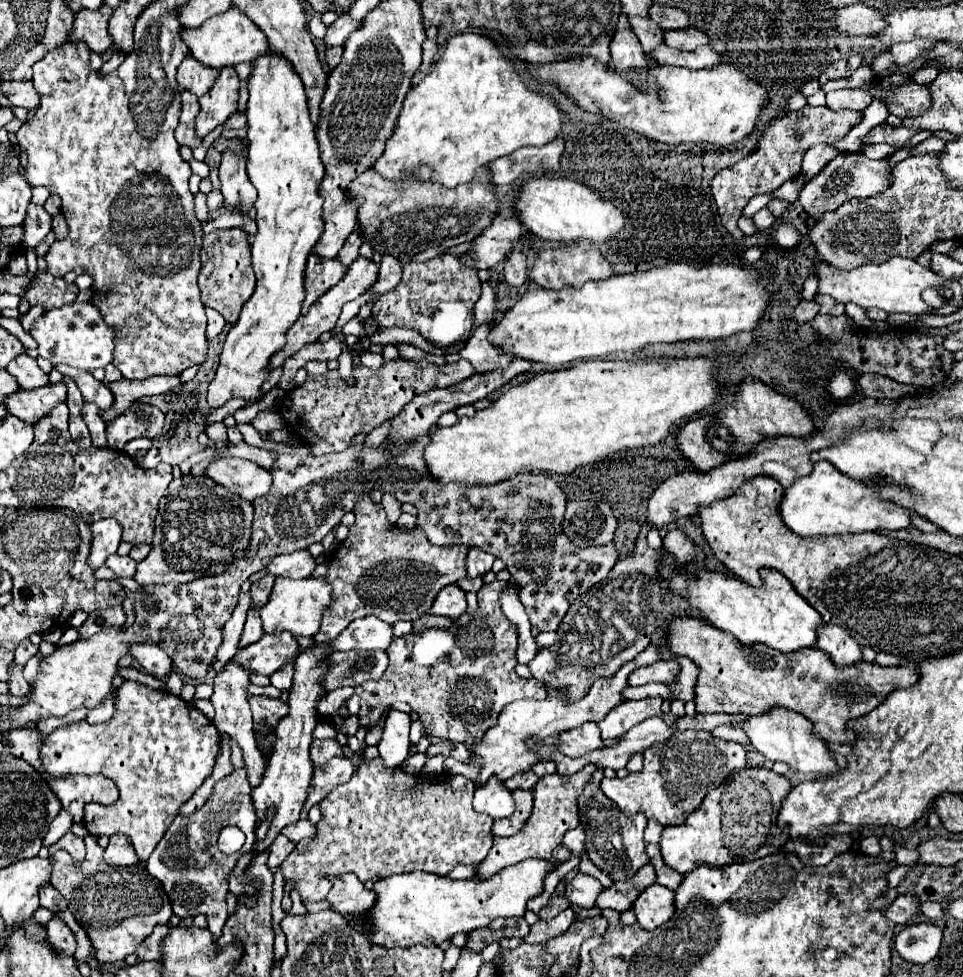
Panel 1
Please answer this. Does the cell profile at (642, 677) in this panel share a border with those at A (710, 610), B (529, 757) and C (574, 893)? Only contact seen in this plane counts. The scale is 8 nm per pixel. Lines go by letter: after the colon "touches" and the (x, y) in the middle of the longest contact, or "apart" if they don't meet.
A: apart
B: touches (638, 667)
C: apart

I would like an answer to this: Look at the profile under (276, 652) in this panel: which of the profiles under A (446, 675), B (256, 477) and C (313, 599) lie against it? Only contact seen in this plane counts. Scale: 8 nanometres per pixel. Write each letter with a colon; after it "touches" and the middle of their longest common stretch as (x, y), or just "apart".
A: apart
B: apart
C: touches (281, 632)

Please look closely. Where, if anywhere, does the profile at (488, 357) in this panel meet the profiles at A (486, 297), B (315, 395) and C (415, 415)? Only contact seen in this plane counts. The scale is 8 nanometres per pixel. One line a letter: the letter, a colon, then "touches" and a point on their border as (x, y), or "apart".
A: touches (480, 325)
B: touches (469, 363)
C: touches (494, 370)

